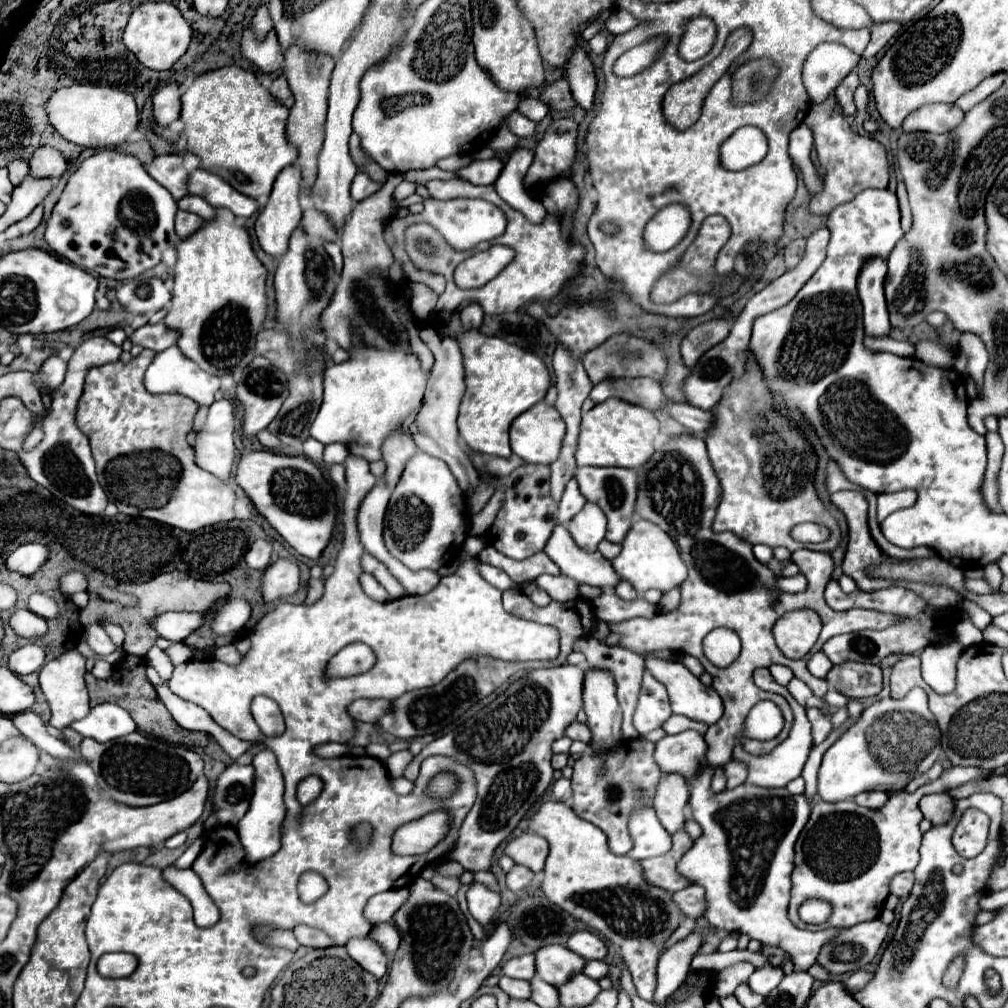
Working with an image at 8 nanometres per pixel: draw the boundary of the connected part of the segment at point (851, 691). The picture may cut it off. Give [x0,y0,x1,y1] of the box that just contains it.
[827,663,881,699]

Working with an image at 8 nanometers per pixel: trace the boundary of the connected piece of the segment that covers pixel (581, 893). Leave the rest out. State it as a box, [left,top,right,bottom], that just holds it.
[529,801,685,1001]

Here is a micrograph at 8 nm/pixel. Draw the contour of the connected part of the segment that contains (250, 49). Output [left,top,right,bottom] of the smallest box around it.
[241,25,283,73]

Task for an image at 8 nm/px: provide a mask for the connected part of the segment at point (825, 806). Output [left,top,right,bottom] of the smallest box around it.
[789,767,987,931]

